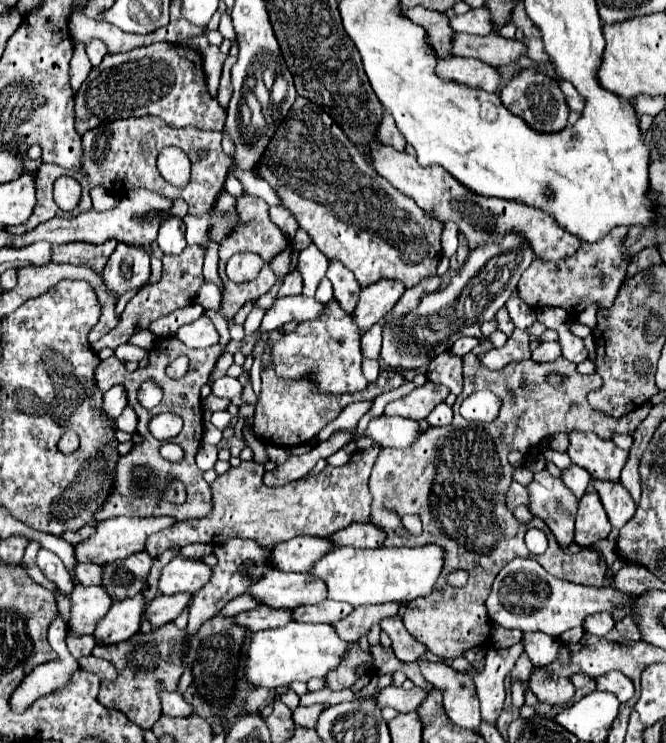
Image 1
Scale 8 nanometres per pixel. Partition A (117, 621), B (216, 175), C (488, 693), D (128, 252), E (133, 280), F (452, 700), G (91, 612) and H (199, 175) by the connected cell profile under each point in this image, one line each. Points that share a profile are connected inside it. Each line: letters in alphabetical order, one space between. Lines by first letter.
A
B H
C
D E
F
G

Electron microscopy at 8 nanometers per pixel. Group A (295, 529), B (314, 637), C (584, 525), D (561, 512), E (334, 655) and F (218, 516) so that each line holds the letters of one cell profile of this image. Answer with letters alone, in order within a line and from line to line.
A F
B E
C
D

